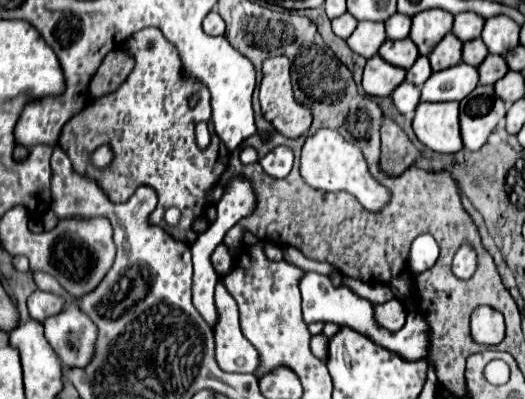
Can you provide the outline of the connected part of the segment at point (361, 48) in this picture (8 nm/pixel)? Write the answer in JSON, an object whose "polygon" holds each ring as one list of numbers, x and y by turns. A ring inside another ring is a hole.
{"polygon":[[358,23,356,31,348,37,348,45,354,53,370,59,378,55,378,47,386,41,384,23]]}

